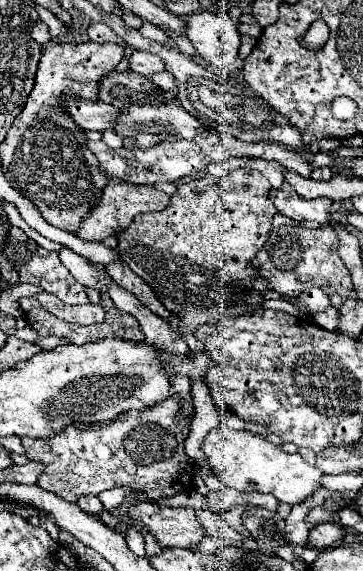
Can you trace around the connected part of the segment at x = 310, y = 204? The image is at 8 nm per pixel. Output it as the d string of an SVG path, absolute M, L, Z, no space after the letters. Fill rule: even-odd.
M284 183L282 189L272 189L270 197L282 215L302 223L304 227L322 229L330 225L332 199L302 199L288 183Z

